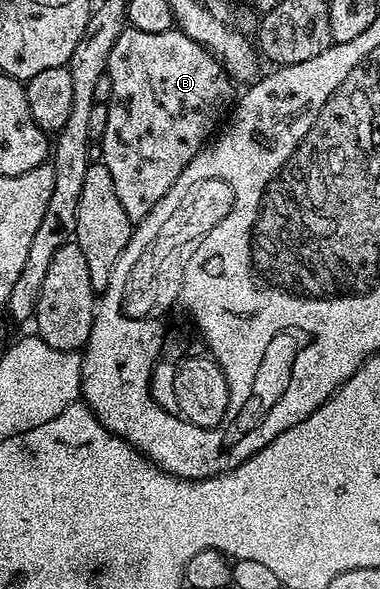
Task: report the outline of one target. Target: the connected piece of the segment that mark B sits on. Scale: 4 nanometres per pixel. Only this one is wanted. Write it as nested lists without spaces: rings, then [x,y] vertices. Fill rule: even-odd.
[[[128,26],[119,34],[115,46],[111,46],[107,83],[111,86],[111,98],[107,101],[107,130],[103,130],[103,138],[99,141],[102,146],[100,163],[111,170],[115,195],[123,210],[127,210],[132,220],[140,222],[154,215],[153,207],[174,191],[175,178],[183,174],[183,170],[218,131],[230,111],[235,84],[225,73],[220,60],[199,46],[195,38],[187,38],[187,34],[176,27],[167,29],[163,34],[147,34],[147,30]]]

